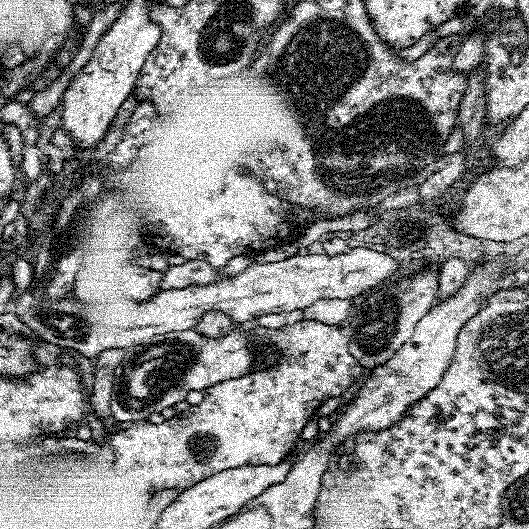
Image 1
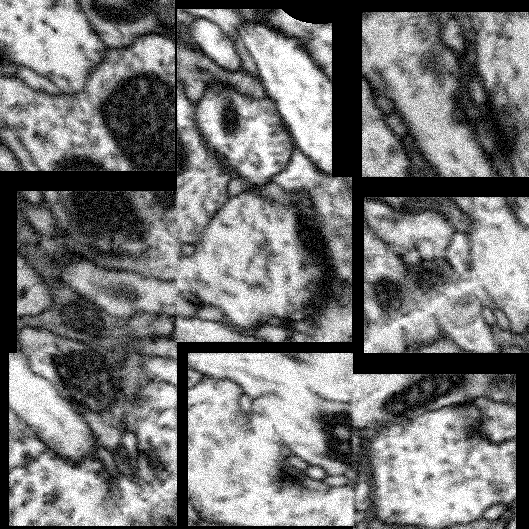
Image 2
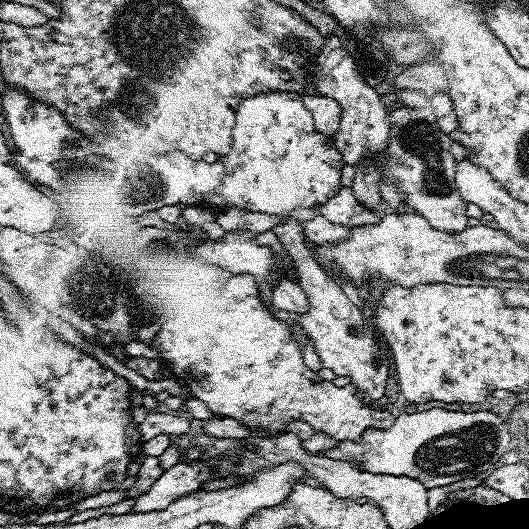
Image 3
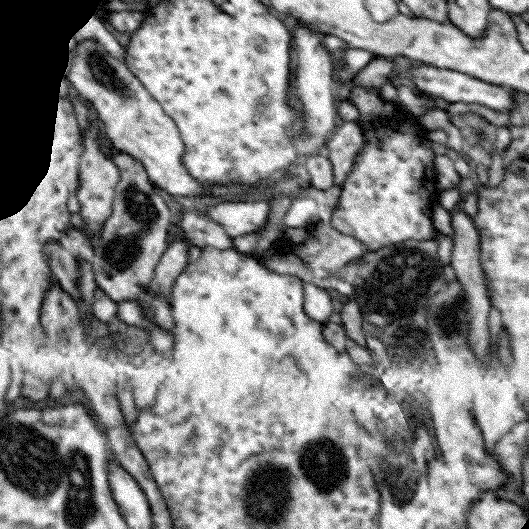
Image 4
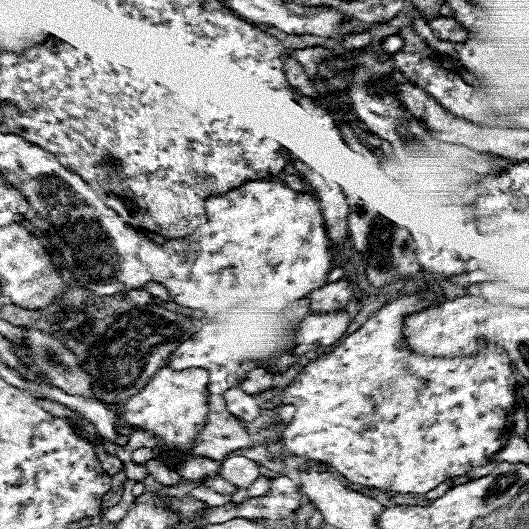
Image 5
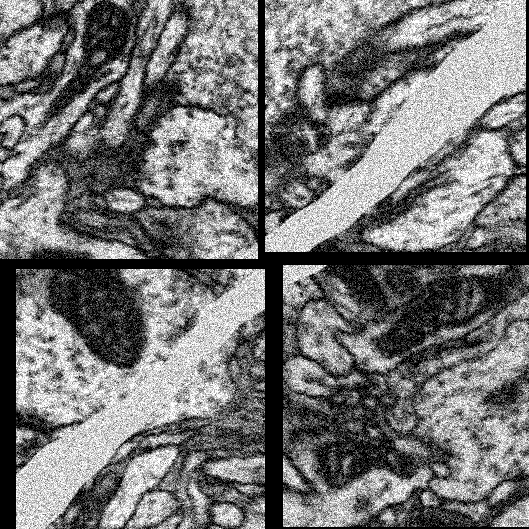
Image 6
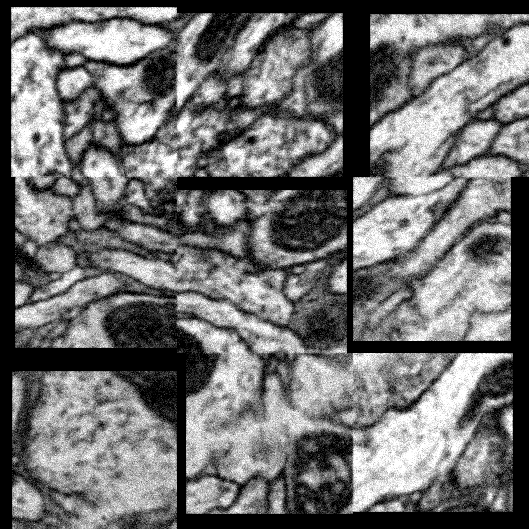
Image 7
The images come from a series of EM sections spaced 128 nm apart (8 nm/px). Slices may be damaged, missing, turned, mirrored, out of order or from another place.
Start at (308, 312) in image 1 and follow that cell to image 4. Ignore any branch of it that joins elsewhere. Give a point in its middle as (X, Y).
(320, 259)

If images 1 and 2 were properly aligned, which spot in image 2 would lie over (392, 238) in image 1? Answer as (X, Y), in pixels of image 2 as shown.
(84, 319)

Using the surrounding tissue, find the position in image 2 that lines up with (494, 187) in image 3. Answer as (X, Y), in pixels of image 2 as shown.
(518, 305)

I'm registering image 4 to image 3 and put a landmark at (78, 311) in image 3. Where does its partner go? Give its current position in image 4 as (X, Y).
(479, 293)

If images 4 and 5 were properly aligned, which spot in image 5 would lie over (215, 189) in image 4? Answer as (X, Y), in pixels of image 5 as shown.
(342, 352)

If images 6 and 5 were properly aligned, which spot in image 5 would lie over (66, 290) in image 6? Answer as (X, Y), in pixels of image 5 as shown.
(409, 356)

